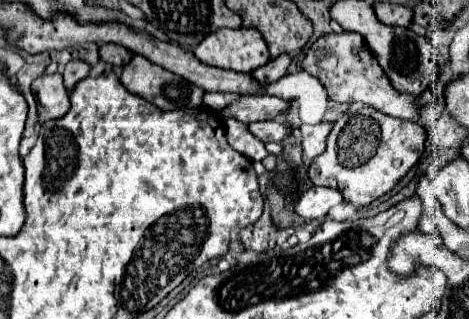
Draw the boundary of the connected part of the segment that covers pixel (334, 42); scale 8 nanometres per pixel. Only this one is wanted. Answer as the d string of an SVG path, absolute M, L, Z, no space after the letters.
M342 32L342 34L326 34L318 38L306 58L302 60L302 68L316 76L328 90L330 100L336 102L364 102L384 114L390 114L394 118L402 120L416 120L418 108L416 108L416 96L412 94L400 94L396 92L388 78L384 76L378 60L372 52L368 52L364 38L356 32Z

